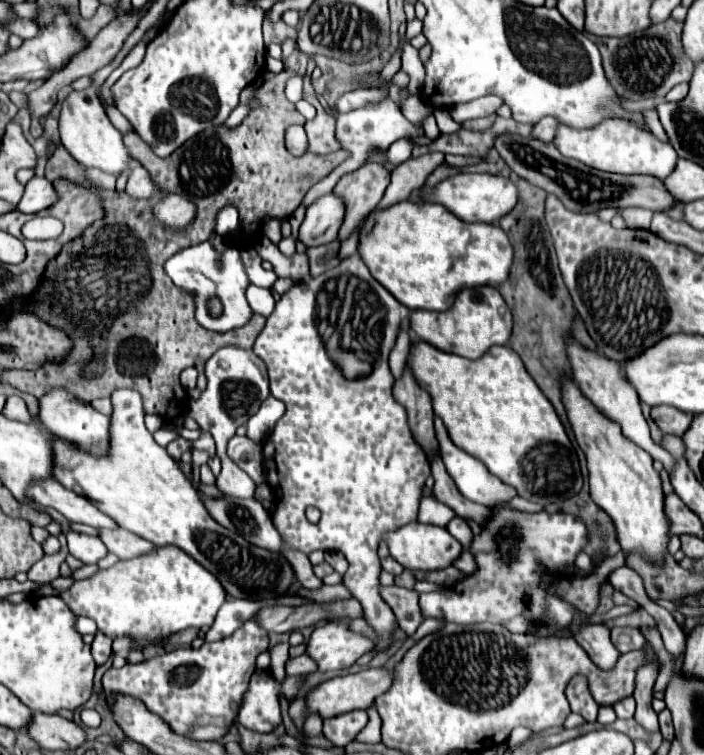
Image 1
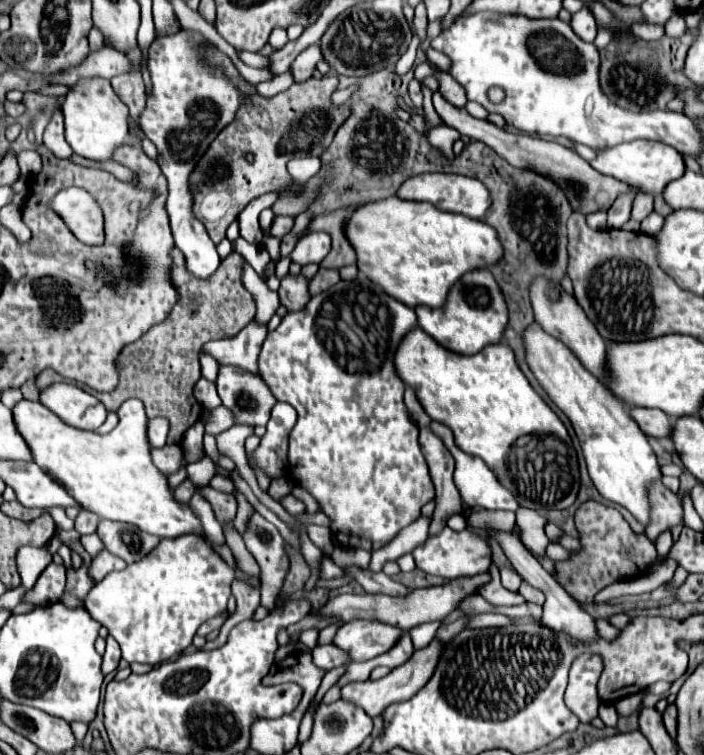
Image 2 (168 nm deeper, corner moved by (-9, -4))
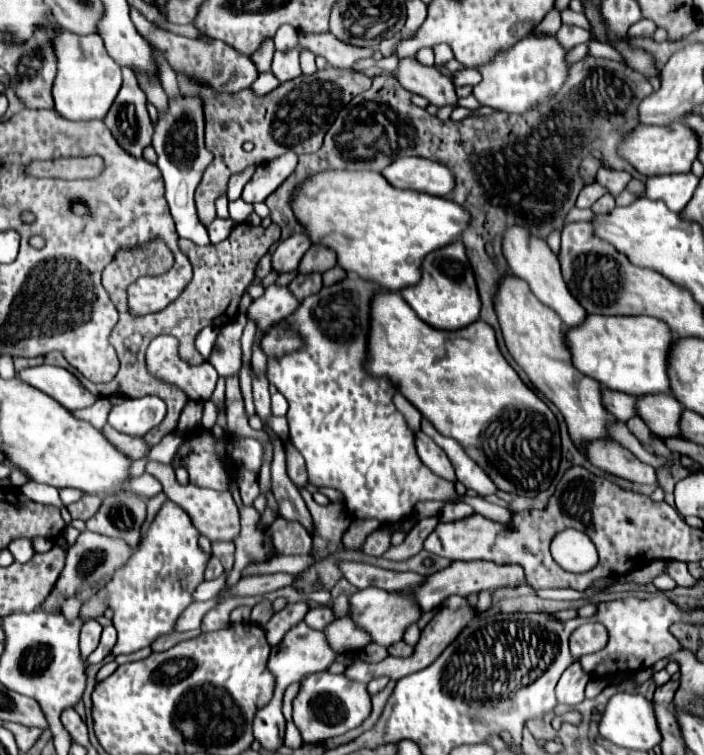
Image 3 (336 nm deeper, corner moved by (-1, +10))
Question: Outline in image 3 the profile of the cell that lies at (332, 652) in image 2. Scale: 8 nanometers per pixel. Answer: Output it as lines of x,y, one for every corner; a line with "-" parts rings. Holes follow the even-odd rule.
349,617
335,619
331,625
327,625
327,629
323,633
325,633
325,639
335,653
359,651
367,643
371,643
367,639
367,633
361,633
361,629
357,629

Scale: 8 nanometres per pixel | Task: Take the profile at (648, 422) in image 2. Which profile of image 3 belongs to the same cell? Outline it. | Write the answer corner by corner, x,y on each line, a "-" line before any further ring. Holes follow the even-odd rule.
603,387
603,405
619,419
619,417
637,417
635,411
635,403
637,397
631,397
627,393
619,393
619,391
611,391

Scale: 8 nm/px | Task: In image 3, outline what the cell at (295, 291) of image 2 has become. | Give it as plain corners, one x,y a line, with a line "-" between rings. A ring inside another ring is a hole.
271,283
265,289
265,295
251,303
247,313
255,319
257,327
261,331
265,331
267,327
271,327
273,321
277,323
277,321
289,317
297,309
297,305
299,305
299,301
295,295
291,295
289,287

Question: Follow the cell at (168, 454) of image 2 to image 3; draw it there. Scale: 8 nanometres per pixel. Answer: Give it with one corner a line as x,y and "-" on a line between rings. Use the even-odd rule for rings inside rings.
109,425
103,427
103,433
105,433
105,437
107,437
119,451
123,451
125,455
129,455
131,459
141,459
141,457
145,457
145,455
149,453
149,445
147,445
147,441
145,441
143,437
131,437
131,435
119,433
119,431
115,431
115,429
109,427

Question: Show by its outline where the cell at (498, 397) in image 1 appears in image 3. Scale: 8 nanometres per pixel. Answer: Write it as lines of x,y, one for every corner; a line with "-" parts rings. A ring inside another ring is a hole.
383,291
373,297
369,359
371,375
387,375
399,391
427,417
439,433
459,441
471,459
477,459
501,491
537,497
555,479
561,461
561,437
553,411
521,381
499,351
495,331
485,321
475,321
459,331
437,331
421,321
401,295

